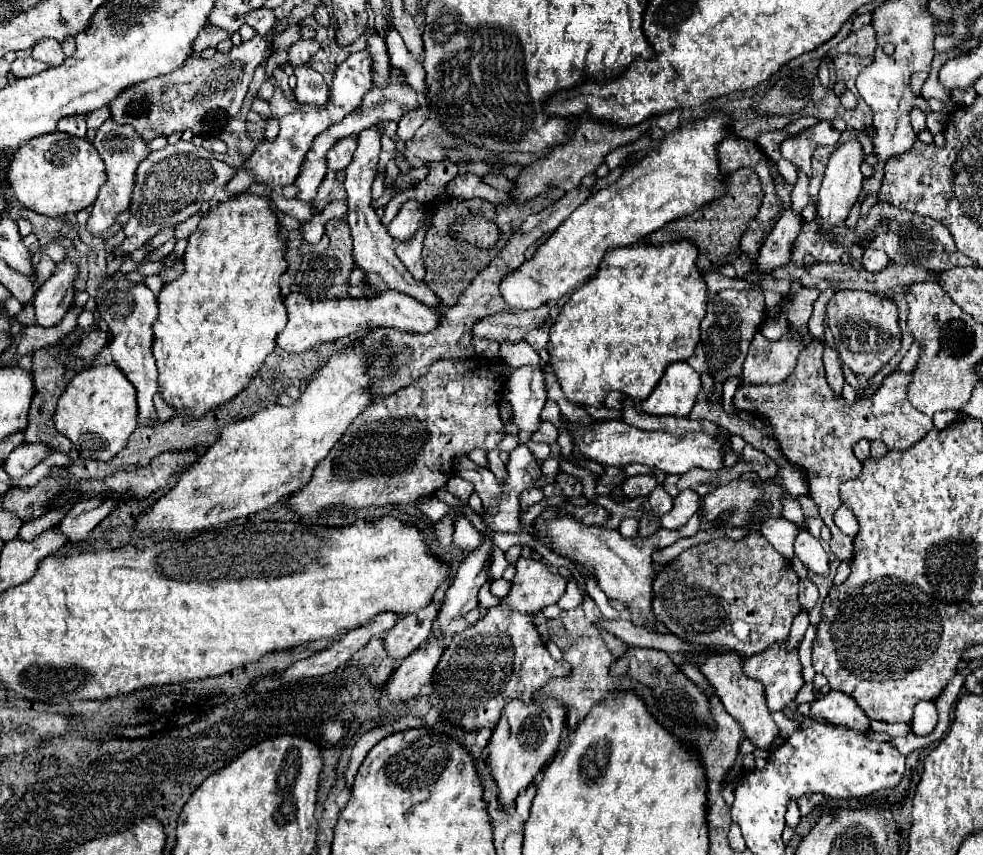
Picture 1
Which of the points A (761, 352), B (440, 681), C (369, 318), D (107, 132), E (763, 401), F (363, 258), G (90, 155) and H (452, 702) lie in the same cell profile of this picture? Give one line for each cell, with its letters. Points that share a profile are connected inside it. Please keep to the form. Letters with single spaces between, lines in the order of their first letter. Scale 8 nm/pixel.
A
B H
C
D
E
F
G

